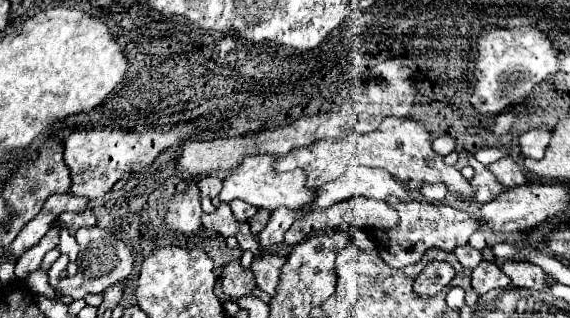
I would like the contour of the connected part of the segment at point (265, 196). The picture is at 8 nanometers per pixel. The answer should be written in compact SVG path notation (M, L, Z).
M251 155L249 159L245 159L245 163L241 163L241 167L237 167L225 181L223 181L223 189L217 195L219 201L233 201L233 199L243 199L249 205L255 205L259 209L267 209L267 211L275 211L277 207L287 207L293 211L301 211L305 207L309 207L309 203L313 203L313 199L317 197L319 189L309 189L305 185L305 171L301 169L293 169L287 173L279 173L275 169L277 157L273 155Z

